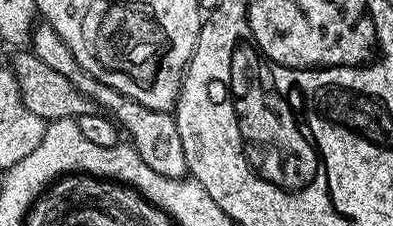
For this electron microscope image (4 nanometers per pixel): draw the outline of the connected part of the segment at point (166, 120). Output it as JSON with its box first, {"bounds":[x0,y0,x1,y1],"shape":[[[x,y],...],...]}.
{"bounds":[30,23,188,177],"shape":[[[47,23],[37,24],[33,28],[30,52],[38,55],[38,59],[42,59],[42,63],[46,63],[53,71],[59,71],[64,78],[70,79],[70,83],[82,95],[86,95],[88,100],[93,101],[107,116],[111,117],[126,134],[132,148],[138,151],[138,155],[142,155],[143,161],[154,171],[171,177],[183,177],[188,173],[182,139],[178,136],[176,118],[171,112],[142,107],[138,99],[130,99],[130,95],[122,95],[122,91],[114,91],[114,87],[106,87],[106,83],[94,79],[94,75],[90,75],[90,71],[86,71],[78,63],[78,59],[74,59],[62,35],[58,35],[58,31],[54,31],[54,27],[50,27]]]}

